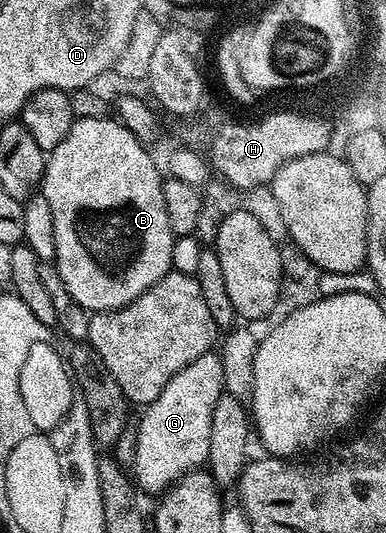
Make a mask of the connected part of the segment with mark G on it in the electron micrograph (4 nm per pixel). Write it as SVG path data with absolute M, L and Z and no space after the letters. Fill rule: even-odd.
M217 352L200 355L184 371L168 379L168 387L151 405L145 406L142 421L137 422L135 461L132 477L143 494L161 495L185 473L201 470L210 460L212 411L216 399L225 390L224 369Z

